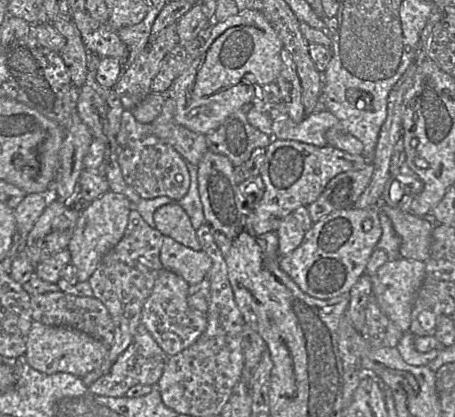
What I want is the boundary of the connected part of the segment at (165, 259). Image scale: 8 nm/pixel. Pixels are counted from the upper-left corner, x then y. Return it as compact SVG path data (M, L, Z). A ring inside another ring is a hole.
M168 236L162 240L160 261L165 270L181 276L190 286L208 278L212 267L212 260L205 252L195 251Z

